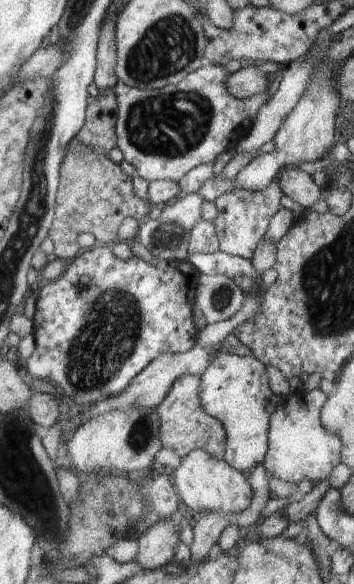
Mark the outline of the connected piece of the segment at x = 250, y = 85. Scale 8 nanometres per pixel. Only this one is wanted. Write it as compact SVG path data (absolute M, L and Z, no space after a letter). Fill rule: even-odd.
M243 67L235 73L231 73L228 78L228 91L238 99L248 99L268 91L269 75L254 67Z

